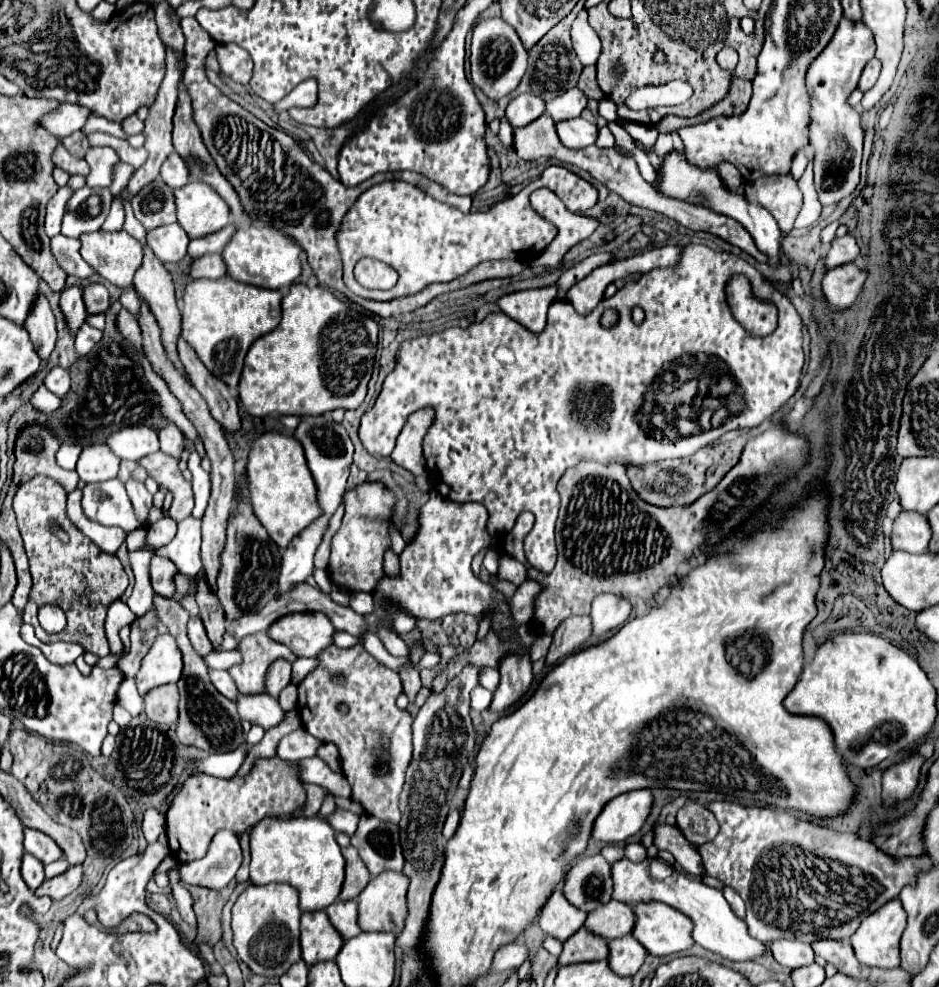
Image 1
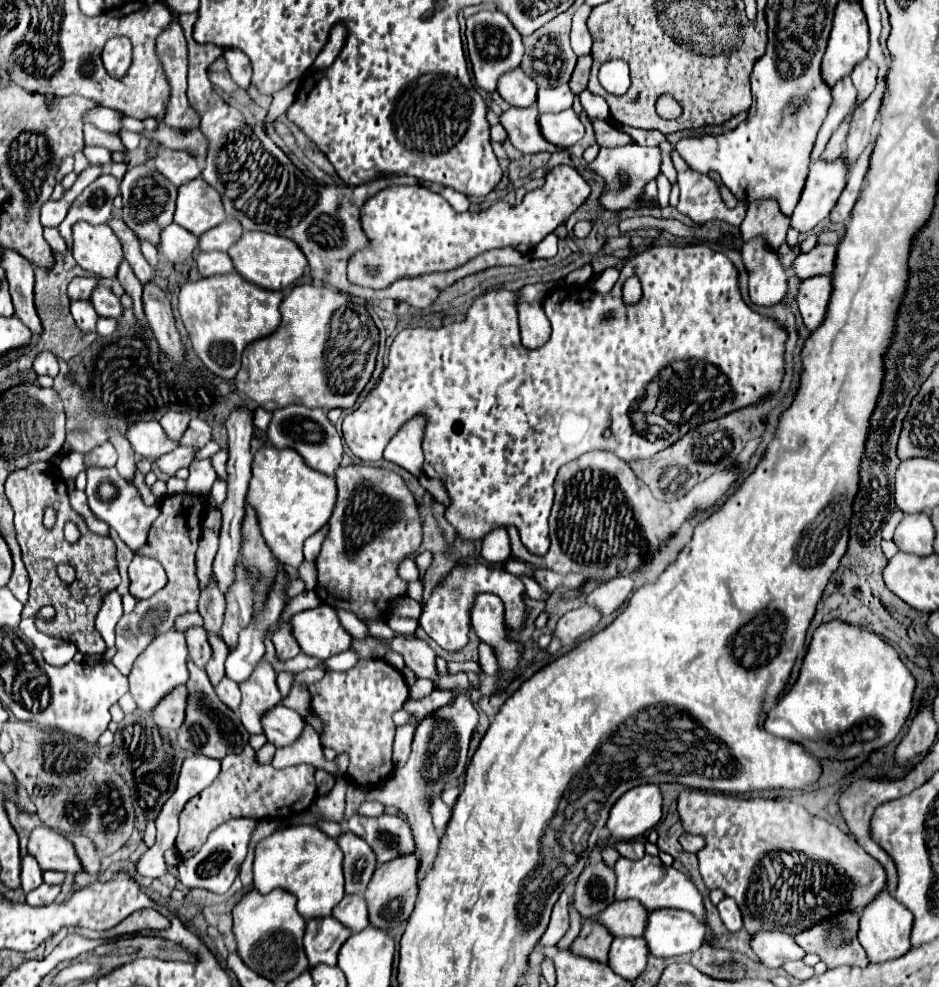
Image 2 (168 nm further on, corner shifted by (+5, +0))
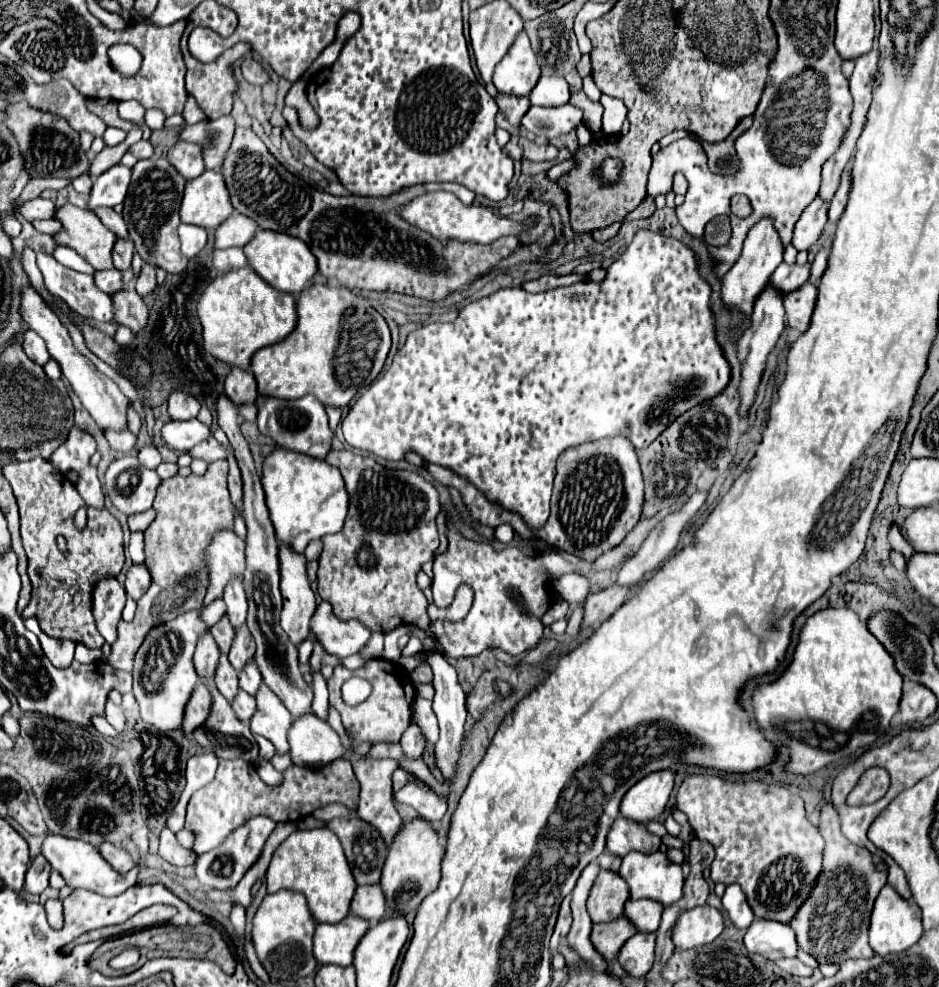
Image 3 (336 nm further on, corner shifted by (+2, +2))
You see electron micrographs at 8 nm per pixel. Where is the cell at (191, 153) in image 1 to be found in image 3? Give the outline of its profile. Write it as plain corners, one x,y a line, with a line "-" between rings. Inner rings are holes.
187,97
185,109
183,109
183,117
185,117
187,125
195,125
195,123
199,123
199,121
205,119
205,113
199,109
199,105
195,103
193,97

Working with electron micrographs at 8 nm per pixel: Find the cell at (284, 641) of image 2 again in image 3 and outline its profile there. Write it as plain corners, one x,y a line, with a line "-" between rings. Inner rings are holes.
279,543
279,575
281,575
281,595
283,595
283,611
281,611
281,627
289,635
289,639
299,645
303,639
309,637
309,623
311,613
315,613
315,593
311,589
311,581
307,575
307,559
303,553
295,553
291,545

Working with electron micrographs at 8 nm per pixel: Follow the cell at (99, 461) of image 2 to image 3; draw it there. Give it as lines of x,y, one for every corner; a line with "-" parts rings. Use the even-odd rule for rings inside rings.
123,427
121,431
107,431
105,433
105,437
107,437
107,441
109,441
109,445
115,449
115,451
121,451
121,453
129,453
129,451
133,451
133,447
135,447
135,443
137,443
137,435
133,435
131,431
129,431
129,427

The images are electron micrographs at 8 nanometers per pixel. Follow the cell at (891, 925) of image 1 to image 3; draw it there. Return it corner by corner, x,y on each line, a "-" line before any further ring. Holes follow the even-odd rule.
885,885
875,901
873,913
871,913
871,927
869,927
869,945
877,955
889,955
889,953
901,953
907,947
915,945
923,935
921,927
921,913
919,907
909,899
899,897
899,893
891,887

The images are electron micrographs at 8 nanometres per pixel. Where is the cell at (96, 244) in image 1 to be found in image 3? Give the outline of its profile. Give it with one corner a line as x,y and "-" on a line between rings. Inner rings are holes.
71,203
55,209
53,219
59,219
63,233
53,237
57,245
71,247
79,253
95,271
111,269
111,249
115,245
115,235
93,215
89,209
79,209

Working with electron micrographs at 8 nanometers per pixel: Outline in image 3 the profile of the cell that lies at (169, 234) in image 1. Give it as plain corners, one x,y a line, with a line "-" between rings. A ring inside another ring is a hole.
179,225
179,237
181,237
181,251
185,257
195,257
207,243
207,231
203,227
195,225

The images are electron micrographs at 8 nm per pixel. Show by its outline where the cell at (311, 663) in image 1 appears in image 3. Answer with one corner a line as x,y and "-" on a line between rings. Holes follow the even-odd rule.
375,631
373,637
369,639
367,647
361,651
361,655
363,655
363,657
379,657
379,655
381,655
381,645
383,645
383,633

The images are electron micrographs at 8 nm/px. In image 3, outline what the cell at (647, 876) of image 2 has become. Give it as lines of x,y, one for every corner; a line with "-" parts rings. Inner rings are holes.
631,851
631,853
627,853
623,857
619,875
627,881
629,891
631,891
631,899
653,899
653,901
659,901
667,907
683,897
685,877
683,877
681,865
671,863
663,851
655,851
655,853

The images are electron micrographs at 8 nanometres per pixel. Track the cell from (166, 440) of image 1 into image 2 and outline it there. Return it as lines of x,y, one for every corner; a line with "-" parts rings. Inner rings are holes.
170,411
170,413
166,413
166,415
160,419
160,425
162,425
162,429
166,431
166,435
168,435
170,439
180,441
180,437
184,435
184,431
188,429
190,419
192,419
192,417
190,417
188,413

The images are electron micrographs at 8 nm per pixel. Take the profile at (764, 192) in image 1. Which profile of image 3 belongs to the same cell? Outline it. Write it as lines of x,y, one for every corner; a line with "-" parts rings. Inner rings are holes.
765,217
765,219
761,219
747,233
747,239
745,239
743,251
741,251
741,257
737,259
737,263
721,279
721,301
725,303
725,307
739,309
743,315
749,317
751,311
753,311
755,299
765,289
765,285
769,283
771,273
779,267
781,261
783,261
783,247
779,243
779,235
775,233
775,227
773,227
771,219

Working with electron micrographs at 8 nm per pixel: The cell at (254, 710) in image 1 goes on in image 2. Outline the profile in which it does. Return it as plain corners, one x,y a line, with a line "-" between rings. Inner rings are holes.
278,703
272,711
268,711
268,715
264,715
262,727
264,727
266,739
276,747
282,747
298,739
304,727
304,719
296,711

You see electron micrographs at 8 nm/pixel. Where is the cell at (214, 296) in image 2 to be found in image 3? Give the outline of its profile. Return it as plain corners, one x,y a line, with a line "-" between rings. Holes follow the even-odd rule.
251,267
235,269
213,279
197,303
197,313
203,325
205,351
241,369
249,369
255,351
285,339
297,325
295,297
275,291

